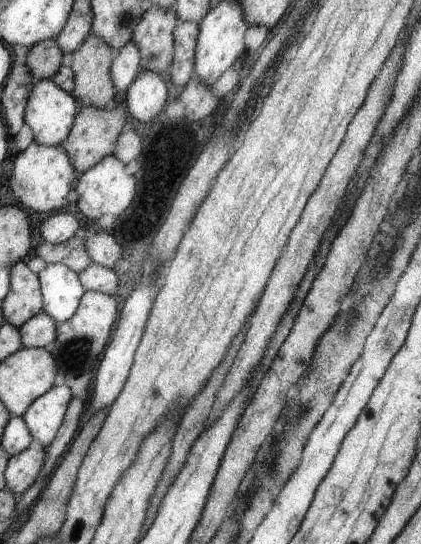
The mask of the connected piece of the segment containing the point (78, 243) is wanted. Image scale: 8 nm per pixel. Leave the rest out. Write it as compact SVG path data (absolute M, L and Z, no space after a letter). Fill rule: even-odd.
M80 235L57 245L43 242L35 250L35 254L40 256L48 265L50 263L60 263L79 274L93 262L86 248L86 242Z

